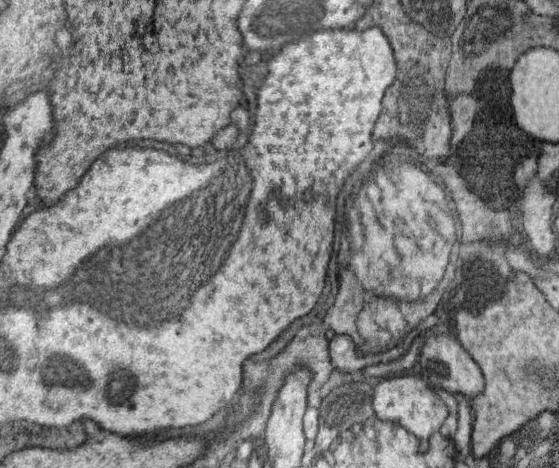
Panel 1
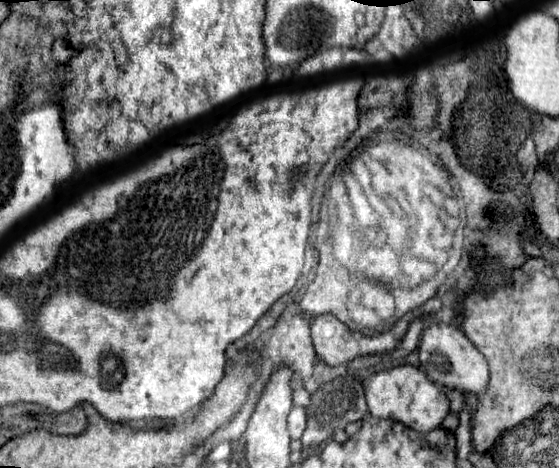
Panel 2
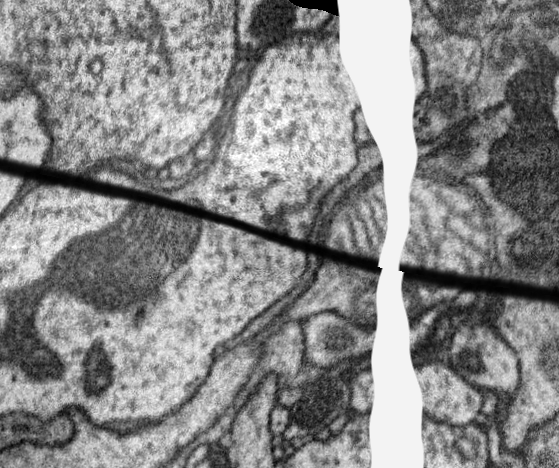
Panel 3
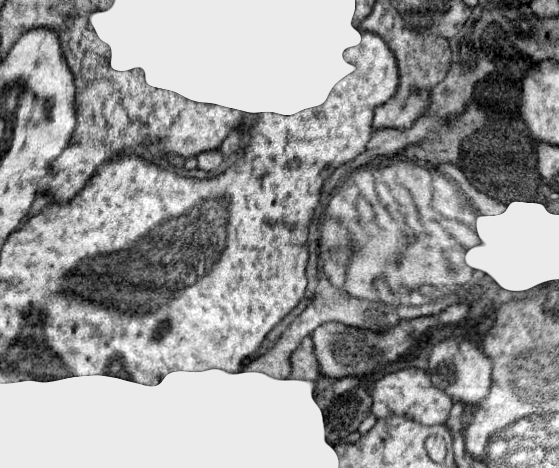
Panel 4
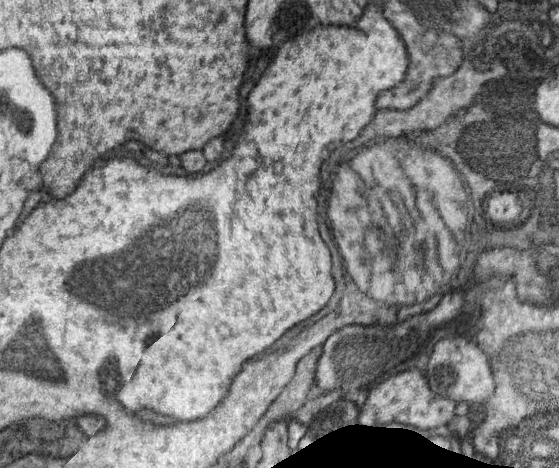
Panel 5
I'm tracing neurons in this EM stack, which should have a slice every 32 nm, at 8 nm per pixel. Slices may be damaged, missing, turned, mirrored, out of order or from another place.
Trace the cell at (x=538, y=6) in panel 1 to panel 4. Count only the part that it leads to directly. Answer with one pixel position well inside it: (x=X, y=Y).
(x=544, y=7)

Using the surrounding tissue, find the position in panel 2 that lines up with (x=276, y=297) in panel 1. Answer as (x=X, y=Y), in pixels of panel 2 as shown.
(x=258, y=272)

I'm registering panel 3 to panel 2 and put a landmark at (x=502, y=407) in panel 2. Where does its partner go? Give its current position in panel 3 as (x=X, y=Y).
(x=532, y=402)

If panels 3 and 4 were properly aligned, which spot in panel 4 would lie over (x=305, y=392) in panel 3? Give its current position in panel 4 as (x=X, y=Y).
(x=331, y=397)

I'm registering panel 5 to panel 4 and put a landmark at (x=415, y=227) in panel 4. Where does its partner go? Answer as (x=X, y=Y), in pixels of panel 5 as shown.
(x=413, y=211)

